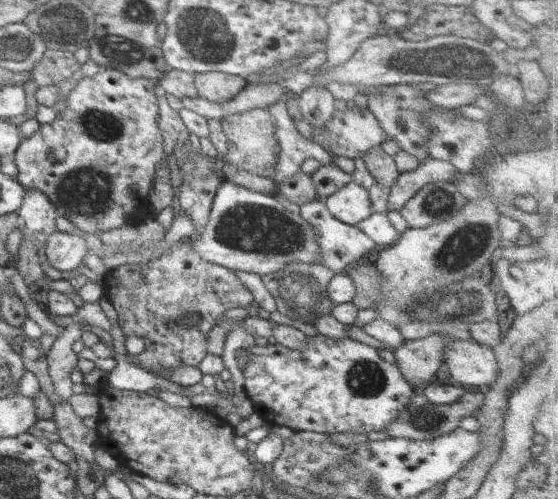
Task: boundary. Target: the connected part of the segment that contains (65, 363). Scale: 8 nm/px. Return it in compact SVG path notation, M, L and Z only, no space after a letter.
M71 323L60 329L53 345L46 353L49 379L53 382L57 400L67 400L71 393L69 375L76 366L77 355L71 350L71 345L81 337L79 323Z

